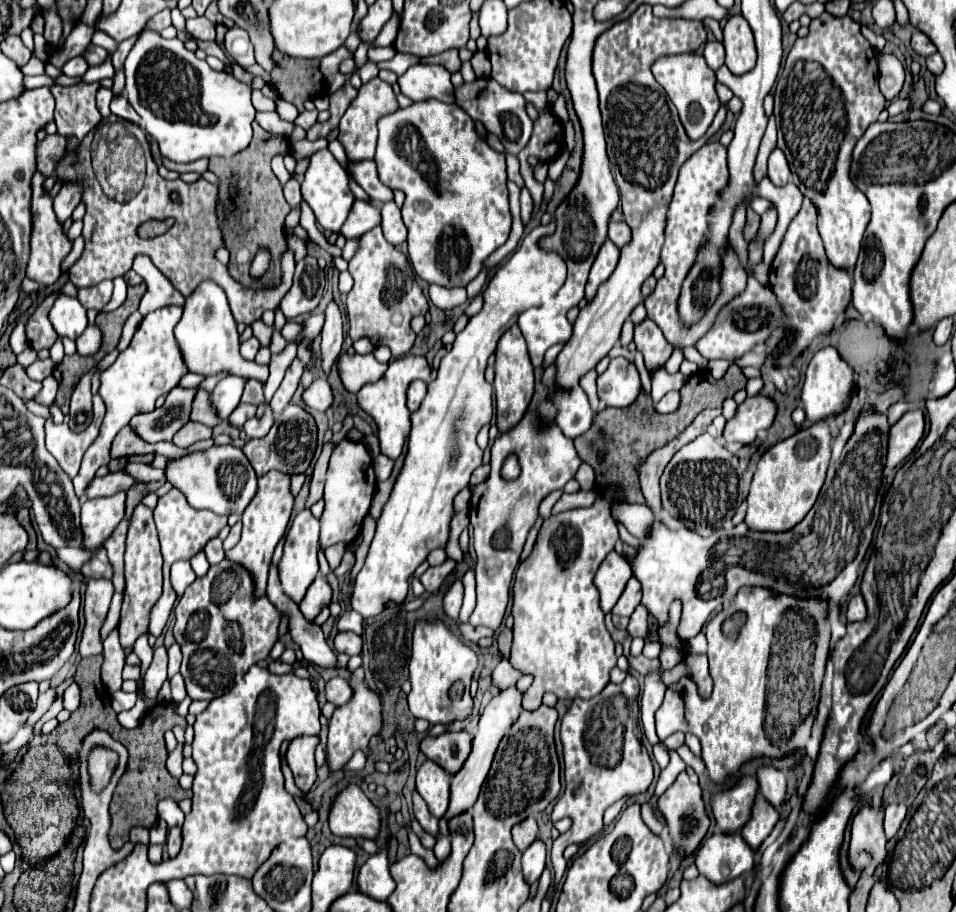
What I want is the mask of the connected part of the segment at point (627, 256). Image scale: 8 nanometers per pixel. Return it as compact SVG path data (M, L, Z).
M643 4L629 18L597 38L593 50L593 76L597 80L599 104L605 124L607 154L611 158L611 170L621 192L621 210L625 222L631 228L629 246L621 248L619 264L593 302L589 302L573 326L573 336L559 352L557 386L571 388L579 378L597 366L607 352L617 344L621 326L629 318L631 310L641 302L641 284L653 274L659 264L659 252L663 246L663 228L667 206L673 196L677 172L683 162L697 152L722 126L728 110L722 104L708 128L705 138L691 142L679 122L673 102L655 80L651 66L661 56L697 52L707 42L705 28L699 20L683 18L658 18L653 16L652 6Z

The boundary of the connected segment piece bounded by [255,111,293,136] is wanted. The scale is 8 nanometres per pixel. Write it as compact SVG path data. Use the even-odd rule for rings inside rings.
M257 111L255 120L259 122L261 128L271 130L271 132L279 132L279 134L285 134L285 136L289 136L291 130L293 130L293 124L291 124L291 122L283 122L283 120L279 120L277 112Z

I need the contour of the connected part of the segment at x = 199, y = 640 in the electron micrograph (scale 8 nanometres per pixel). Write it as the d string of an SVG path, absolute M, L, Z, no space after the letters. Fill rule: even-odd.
M223 558L219 564L213 564L203 578L197 578L181 596L175 606L175 640L181 646L183 662L181 662L181 676L187 686L187 696L193 700L213 700L223 696L233 688L233 682L241 678L253 664L263 662L269 658L273 644L279 640L279 624L281 612L267 596L255 594L255 580L253 574L233 562Z

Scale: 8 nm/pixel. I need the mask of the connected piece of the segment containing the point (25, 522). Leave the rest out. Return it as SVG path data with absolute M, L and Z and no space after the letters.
M27 508L19 510L19 512L17 512L17 520L21 522L21 526L23 526L23 528L27 530L27 534L29 534L29 546L27 546L27 550L35 550L35 548L37 548L37 542L35 542L35 530L33 530L31 520L29 520L29 510L27 510Z

